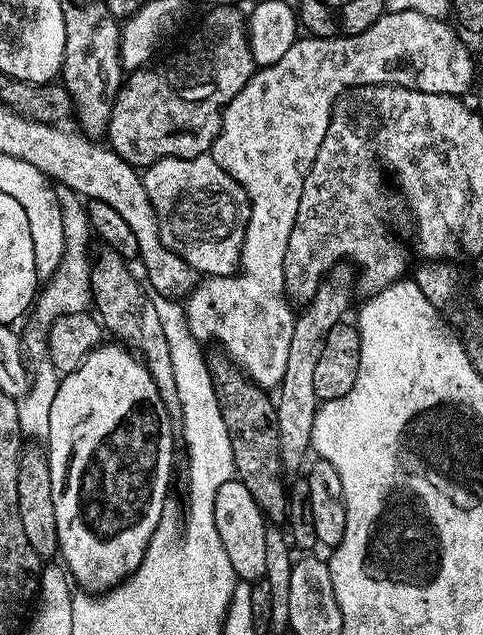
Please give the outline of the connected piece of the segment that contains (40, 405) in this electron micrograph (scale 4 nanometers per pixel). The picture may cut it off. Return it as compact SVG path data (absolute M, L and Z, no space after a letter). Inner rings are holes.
M66 191L60 197L61 213L63 214L63 238L65 239L65 253L53 276L48 277L49 284L40 289L35 300L35 313L37 317L29 324L29 329L23 332L23 348L27 353L27 364L32 376L29 381L27 394L17 400L17 413L19 414L19 430L22 437L33 442L45 442L49 439L49 427L51 426L51 402L55 402L55 390L61 385L59 373L54 368L49 357L49 345L47 333L50 324L60 316L84 312L90 307L93 298L93 287L89 270L91 267L91 252L89 256L89 240L91 241L91 229L89 226L89 214L82 197L76 192Z

